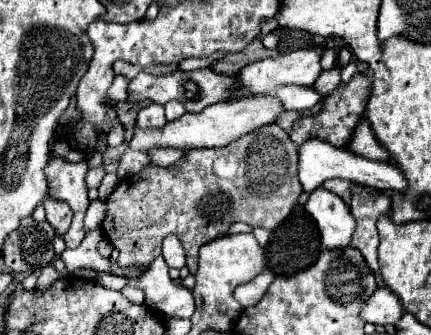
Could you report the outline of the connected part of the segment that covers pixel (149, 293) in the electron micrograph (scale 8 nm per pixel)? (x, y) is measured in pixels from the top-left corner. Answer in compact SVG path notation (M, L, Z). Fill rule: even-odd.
M158 256L150 268L140 276L126 276L130 288L140 288L146 294L146 306L168 316L190 318L194 312L194 300L190 290L180 288L168 276L168 266L162 256Z

